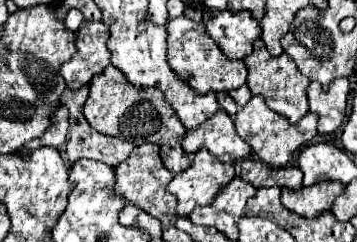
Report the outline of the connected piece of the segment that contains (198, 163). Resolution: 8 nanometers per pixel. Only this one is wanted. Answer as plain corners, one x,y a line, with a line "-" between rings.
206,149
192,155
192,165
174,175
168,191
178,197
176,215
188,215
196,205
210,205
218,189
236,175
234,163
222,163
210,157

